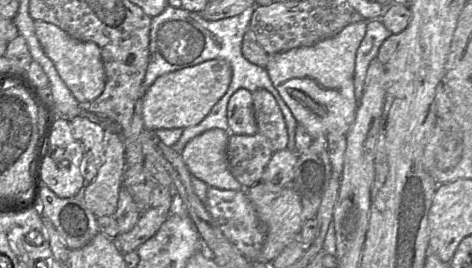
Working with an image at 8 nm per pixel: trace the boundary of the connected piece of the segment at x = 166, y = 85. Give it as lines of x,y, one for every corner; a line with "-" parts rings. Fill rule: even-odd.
223,59
207,60
158,77
143,97
144,127
155,131
197,125
226,93
231,78
231,65

